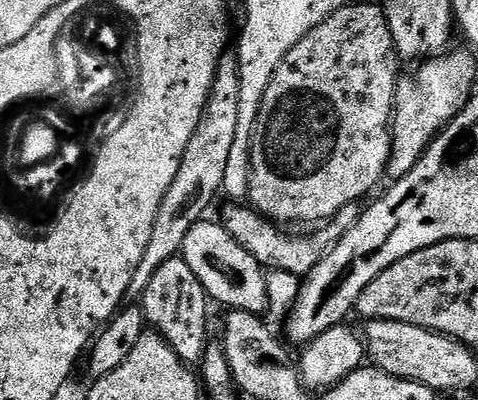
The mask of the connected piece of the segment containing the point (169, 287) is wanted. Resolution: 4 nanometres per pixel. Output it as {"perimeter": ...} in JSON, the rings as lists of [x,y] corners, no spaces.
{"perimeter":[[[181,255],[168,259],[168,263],[163,263],[156,270],[156,275],[152,275],[140,298],[140,308],[146,316],[147,326],[161,335],[172,351],[176,351],[178,358],[191,367],[197,366],[206,353],[206,305],[208,298],[204,287],[200,279],[192,275],[192,267],[188,267]]]}

